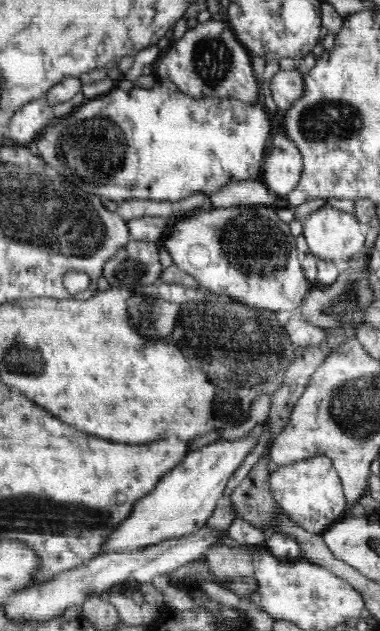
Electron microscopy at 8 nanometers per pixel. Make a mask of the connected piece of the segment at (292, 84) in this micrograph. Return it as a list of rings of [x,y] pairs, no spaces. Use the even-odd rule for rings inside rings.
[[[298,69],[280,70],[270,80],[270,92],[281,111],[288,111],[298,98],[304,96],[304,76]]]

